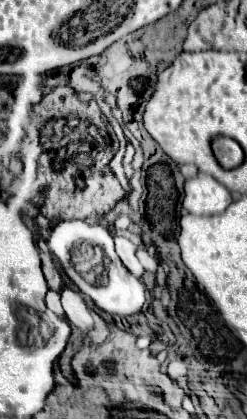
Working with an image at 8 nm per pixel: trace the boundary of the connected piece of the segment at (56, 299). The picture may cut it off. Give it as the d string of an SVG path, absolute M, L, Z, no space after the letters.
M48 290L48 294L46 294L46 306L48 306L52 312L56 312L58 316L64 316L64 310L62 310L62 306L60 306L60 294L58 294L58 292Z

